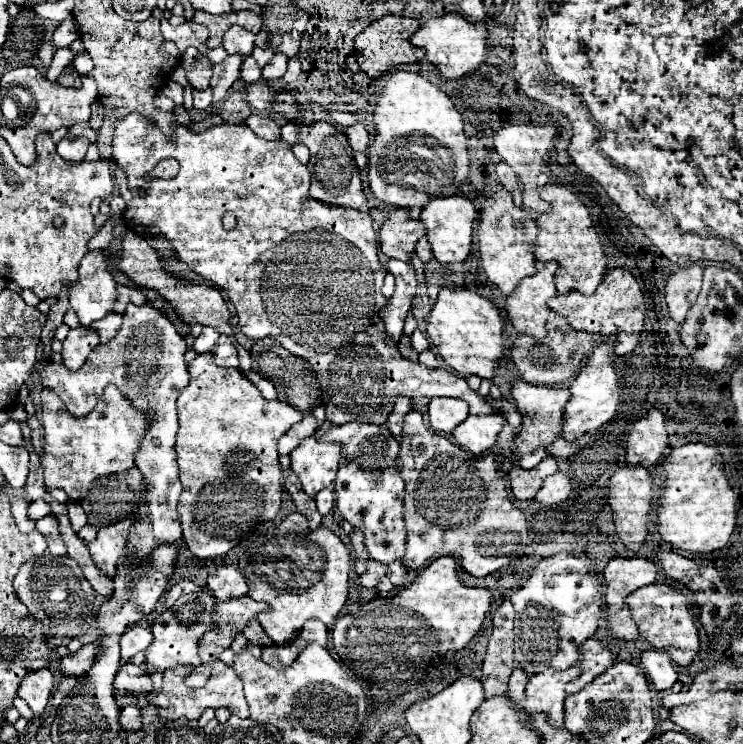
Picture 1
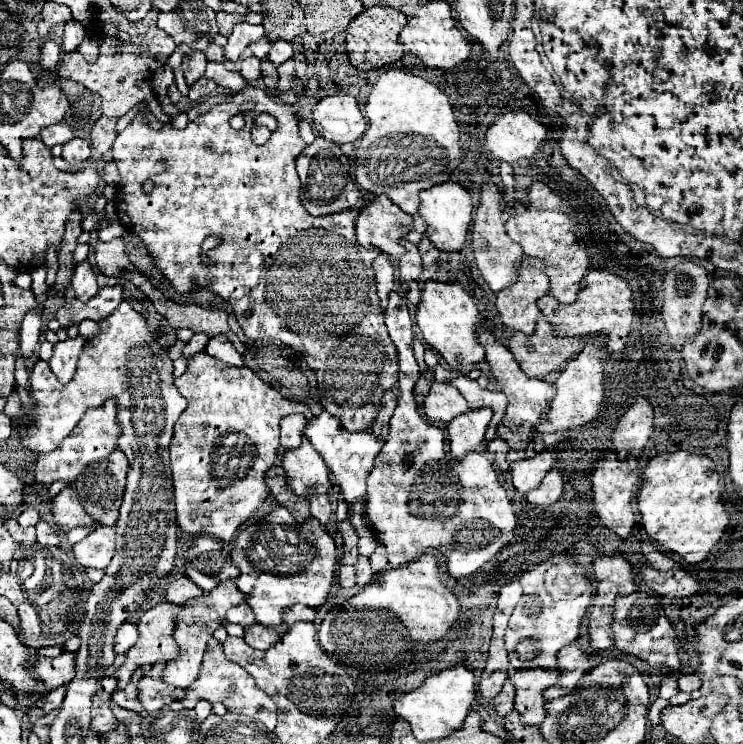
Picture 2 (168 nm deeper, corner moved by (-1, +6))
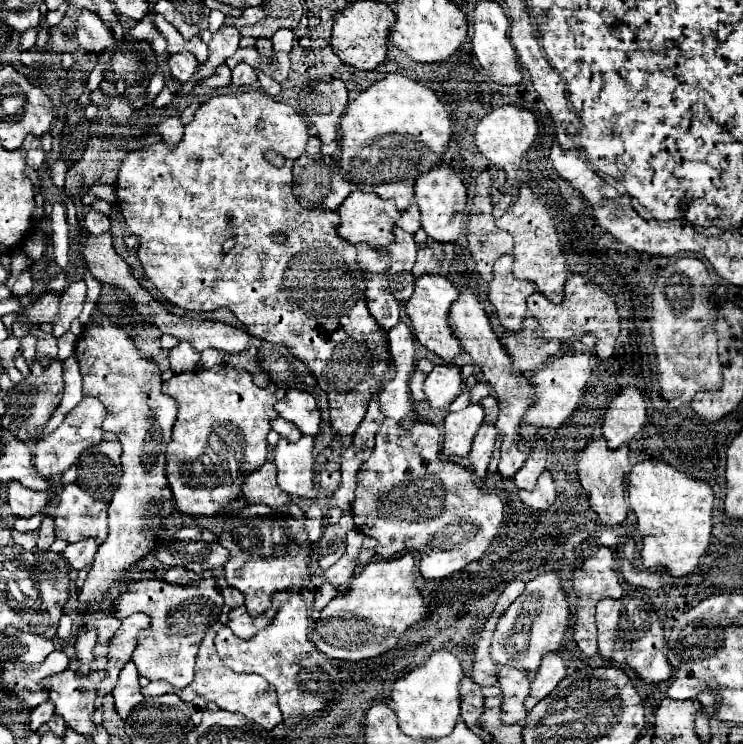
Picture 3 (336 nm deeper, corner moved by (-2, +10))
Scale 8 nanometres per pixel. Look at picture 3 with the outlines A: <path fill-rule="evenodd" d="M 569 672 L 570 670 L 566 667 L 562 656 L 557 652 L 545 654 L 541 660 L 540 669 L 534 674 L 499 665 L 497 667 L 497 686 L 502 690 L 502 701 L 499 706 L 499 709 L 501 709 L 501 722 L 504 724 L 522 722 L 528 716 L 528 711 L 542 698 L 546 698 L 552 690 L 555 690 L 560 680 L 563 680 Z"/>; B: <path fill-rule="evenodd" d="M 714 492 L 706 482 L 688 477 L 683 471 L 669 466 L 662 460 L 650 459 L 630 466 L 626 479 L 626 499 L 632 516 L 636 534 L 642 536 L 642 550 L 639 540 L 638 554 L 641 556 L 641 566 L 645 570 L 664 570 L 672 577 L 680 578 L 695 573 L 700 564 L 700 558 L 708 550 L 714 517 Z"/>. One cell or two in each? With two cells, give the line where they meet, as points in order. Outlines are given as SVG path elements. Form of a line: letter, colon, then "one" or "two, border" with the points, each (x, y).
A: two, border (534, 674), (523, 702), (523, 707), (527, 711)
B: one

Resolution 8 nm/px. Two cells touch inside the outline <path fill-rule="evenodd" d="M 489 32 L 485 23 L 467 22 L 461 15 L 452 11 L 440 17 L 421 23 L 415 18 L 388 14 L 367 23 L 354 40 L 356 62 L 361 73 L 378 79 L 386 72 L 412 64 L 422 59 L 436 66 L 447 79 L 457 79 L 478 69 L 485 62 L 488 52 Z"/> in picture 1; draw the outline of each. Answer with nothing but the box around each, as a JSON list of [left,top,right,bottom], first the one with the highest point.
[[410,11,489,79],[354,14,424,79]]

